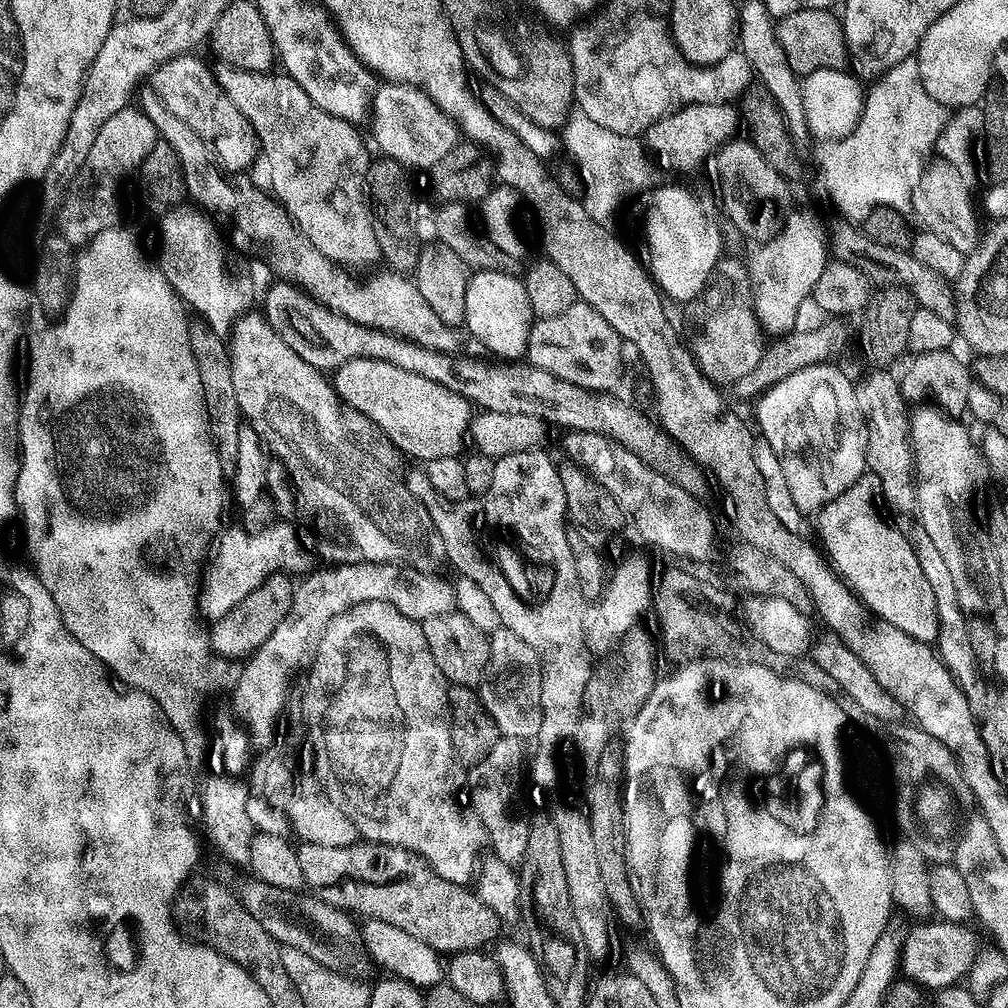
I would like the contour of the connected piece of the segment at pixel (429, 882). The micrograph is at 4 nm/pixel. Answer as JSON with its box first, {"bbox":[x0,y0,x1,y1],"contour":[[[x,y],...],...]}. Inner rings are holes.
{"bbox":[296,842,502,954],"contour":[[[357,842],[350,846],[314,846],[301,843],[296,848],[298,866],[302,866],[302,878],[312,890],[328,888],[327,895],[340,906],[350,906],[353,913],[361,912],[368,920],[381,920],[404,930],[419,942],[432,947],[436,953],[455,954],[483,949],[502,929],[502,921],[486,902],[482,902],[471,887],[455,884],[442,878],[418,854],[405,848],[395,848],[389,844]]]}

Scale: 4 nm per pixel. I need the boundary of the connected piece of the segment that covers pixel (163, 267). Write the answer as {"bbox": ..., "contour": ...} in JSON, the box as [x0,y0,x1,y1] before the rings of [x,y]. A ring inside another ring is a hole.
{"bbox":[159,202,252,337],"contour":[[[185,202],[163,213],[159,220],[160,272],[181,301],[191,311],[193,308],[196,311],[193,313],[206,321],[219,336],[225,337],[234,321],[251,305],[248,304],[252,300],[251,278],[236,265],[237,257],[230,251],[225,237],[224,240],[220,237],[217,221],[207,212]]]}

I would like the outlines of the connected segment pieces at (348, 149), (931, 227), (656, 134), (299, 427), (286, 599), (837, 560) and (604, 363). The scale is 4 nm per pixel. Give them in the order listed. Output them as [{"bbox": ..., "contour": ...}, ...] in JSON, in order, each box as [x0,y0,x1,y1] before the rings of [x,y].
[{"bbox":[215,64,380,266],"contour":[[[220,64],[215,69],[215,74],[225,94],[234,102],[234,106],[238,106],[238,110],[242,110],[242,114],[256,131],[262,160],[268,163],[271,195],[288,211],[300,232],[306,234],[306,238],[310,238],[310,242],[318,246],[322,254],[336,263],[345,266],[377,263],[380,251],[374,208],[367,190],[370,155],[368,156],[368,148],[360,137],[361,129],[348,120],[326,114],[326,110],[314,106],[314,102],[310,102],[310,94],[306,94],[306,90],[302,90],[302,86],[298,86],[298,82],[294,82],[294,78],[286,74],[276,76],[277,74],[245,72],[234,70],[230,64]]]},{"bbox":[911,160,982,252],"contour":[[[940,160],[936,164],[929,163],[924,173],[912,191],[911,215],[916,215],[919,227],[930,234],[938,234],[938,238],[950,242],[960,252],[973,252],[980,244],[982,227],[976,221],[976,208],[972,205],[973,189],[966,186],[966,182],[950,166],[950,162]]]},{"bbox":[647,103,742,172],"contour":[[[731,103],[696,104],[681,108],[672,116],[658,121],[647,131],[647,151],[651,153],[655,163],[661,169],[664,167],[669,168],[672,172],[692,172],[699,164],[701,167],[713,153],[719,152],[727,142],[737,135],[736,127],[742,124],[742,116],[737,109],[735,112],[734,108]]]},{"bbox":[228,310,434,566],"contour":[[[252,310],[252,318],[244,320],[237,327],[238,332],[232,332],[236,338],[228,338],[228,345],[231,377],[240,414],[248,426],[259,432],[265,449],[284,464],[291,487],[296,487],[294,516],[305,545],[311,546],[319,559],[321,556],[322,559],[328,560],[324,562],[331,562],[336,566],[365,562],[412,562],[419,554],[420,548],[426,547],[428,539],[433,539],[434,536],[430,514],[426,514],[422,502],[418,502],[418,498],[410,494],[403,479],[379,468],[348,437],[340,417],[342,401],[337,396],[333,383],[327,377],[324,378],[325,373],[321,369],[303,361],[294,353],[294,350],[278,337],[264,316],[261,320],[256,318],[256,310]]]},{"bbox":[210,574,294,662],"contour":[[[284,574],[271,576],[242,603],[234,606],[226,615],[216,620],[210,628],[211,651],[215,655],[217,652],[218,655],[225,656],[228,660],[237,660],[237,662],[243,661],[253,652],[257,652],[262,646],[262,642],[266,642],[266,638],[270,638],[270,634],[274,634],[274,626],[278,626],[278,622],[282,622],[282,618],[288,616],[294,591],[293,581],[288,580],[291,579]]]},{"bbox":[814,471,940,645],"contour":[[[865,471],[854,486],[820,510],[814,528],[820,531],[819,543],[832,567],[840,573],[840,579],[876,619],[898,626],[902,634],[910,634],[918,642],[935,645],[940,635],[934,590],[930,590],[930,582],[926,582],[926,574],[918,566],[918,554],[912,549],[911,539],[894,525],[887,524],[883,515],[882,478]]]},{"bbox":[526,302,626,393],"contour":[[[577,302],[570,306],[570,310],[554,314],[554,318],[533,323],[528,335],[526,360],[576,386],[611,393],[619,386],[620,375],[626,369],[620,344],[621,338],[614,326],[610,326],[594,306]]]}]

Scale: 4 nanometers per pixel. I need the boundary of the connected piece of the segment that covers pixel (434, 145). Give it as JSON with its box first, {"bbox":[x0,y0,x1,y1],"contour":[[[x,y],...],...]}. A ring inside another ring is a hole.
{"bbox":[370,82,458,170],"contour":[[[384,82],[375,89],[370,103],[370,124],[372,120],[372,136],[381,148],[383,155],[389,160],[396,160],[409,169],[423,168],[429,170],[445,154],[450,154],[458,143],[458,129],[452,119],[441,110],[431,98],[420,88],[411,88],[408,84]]]}

